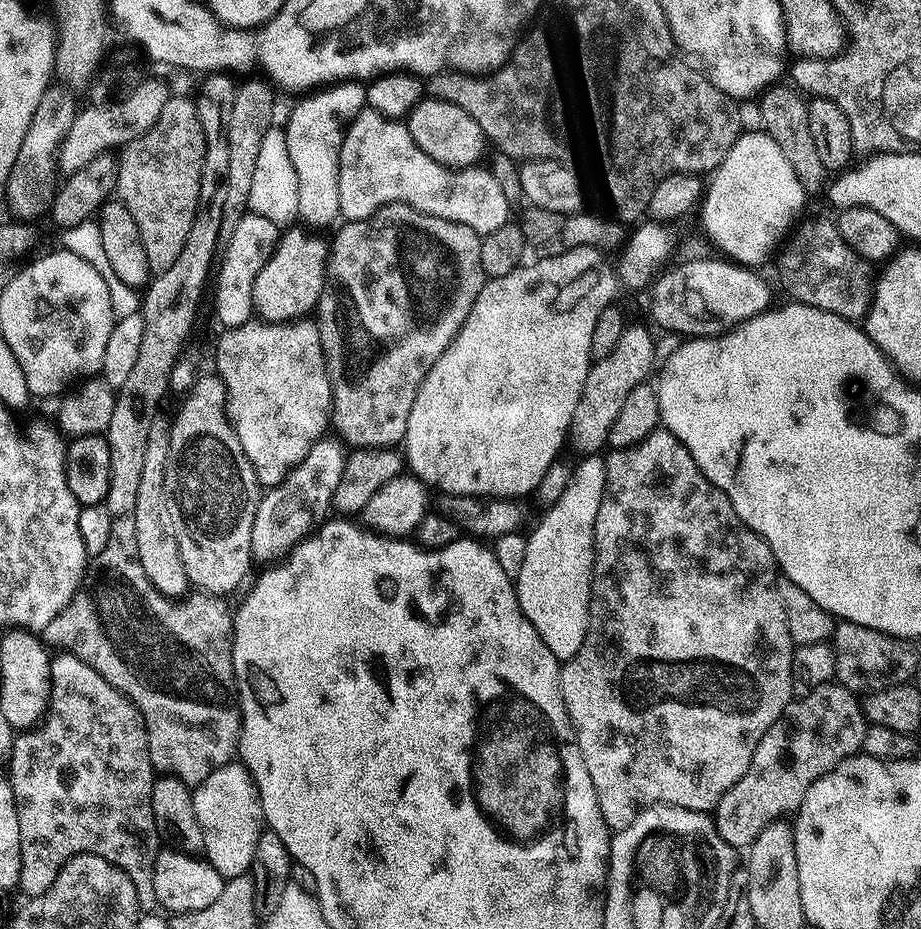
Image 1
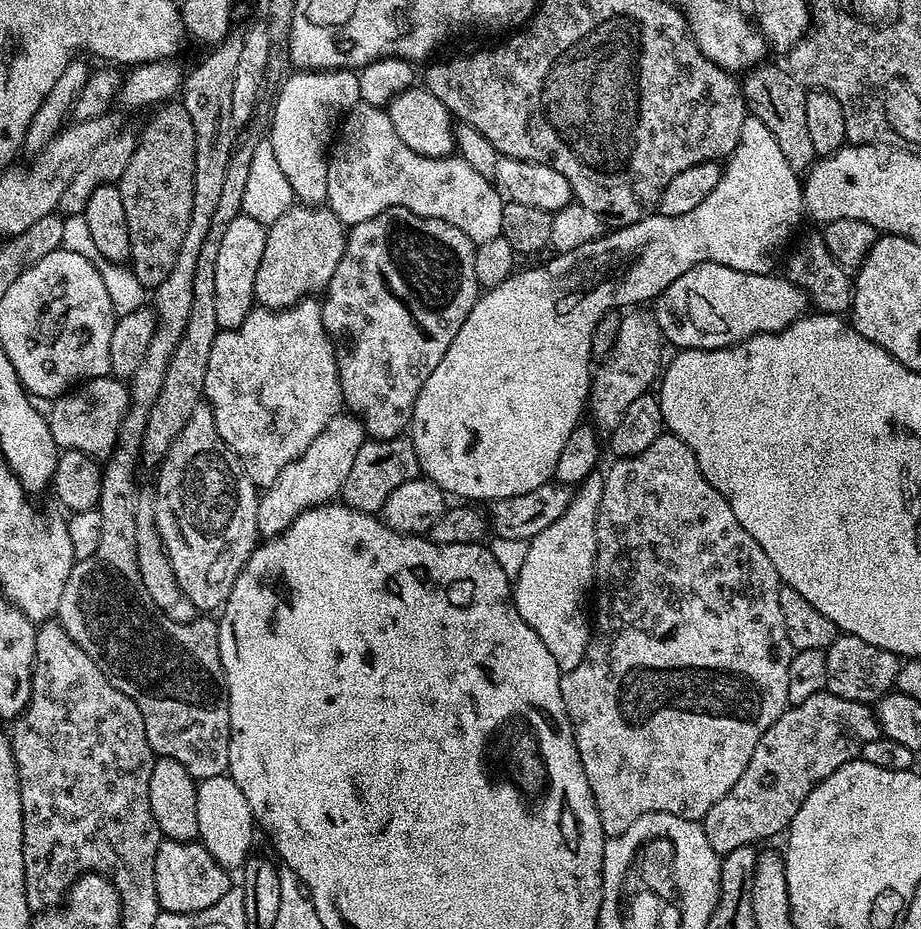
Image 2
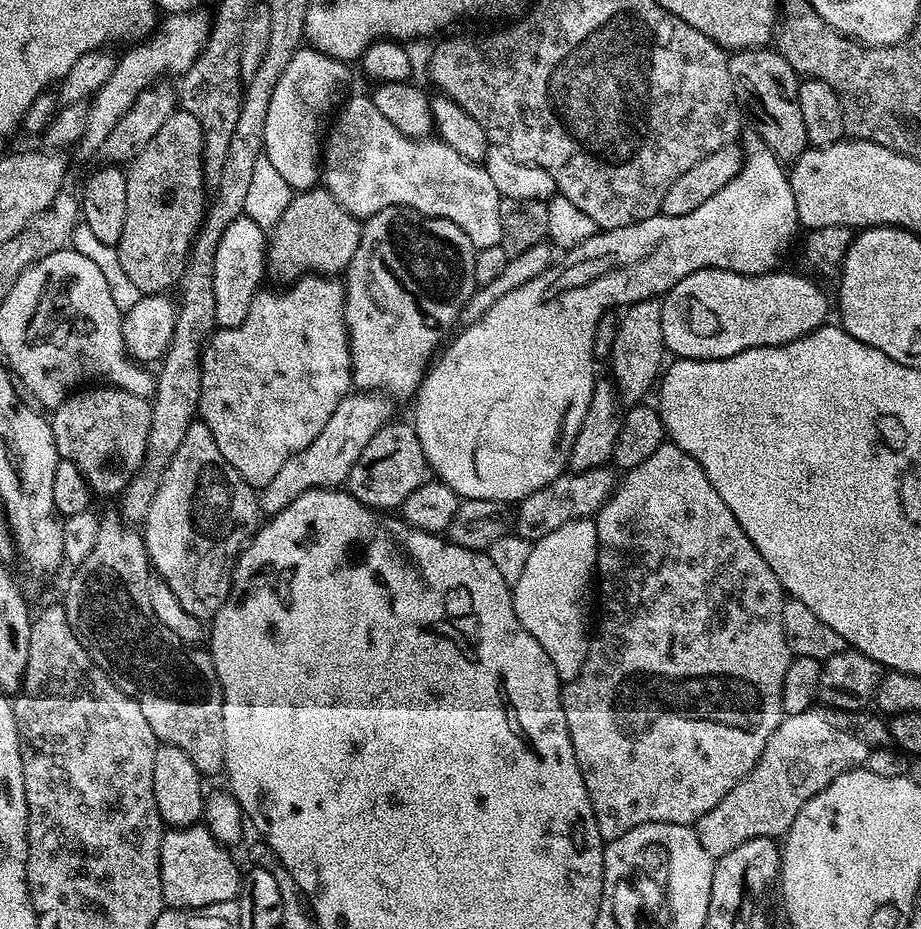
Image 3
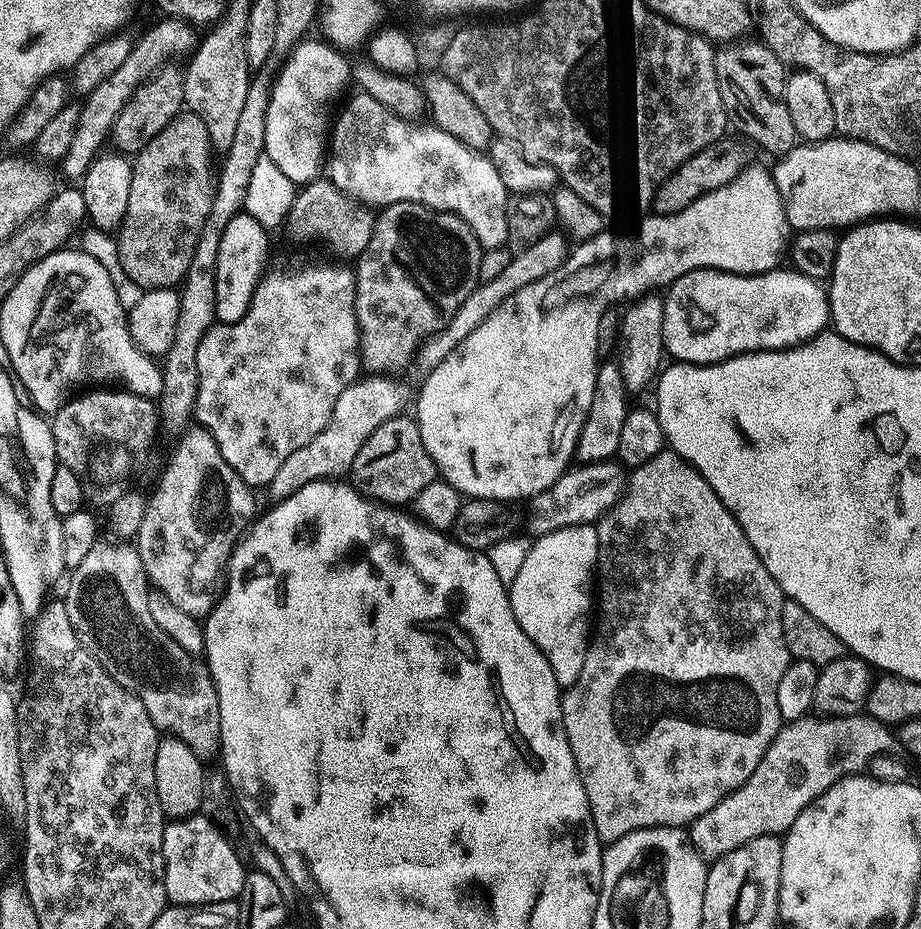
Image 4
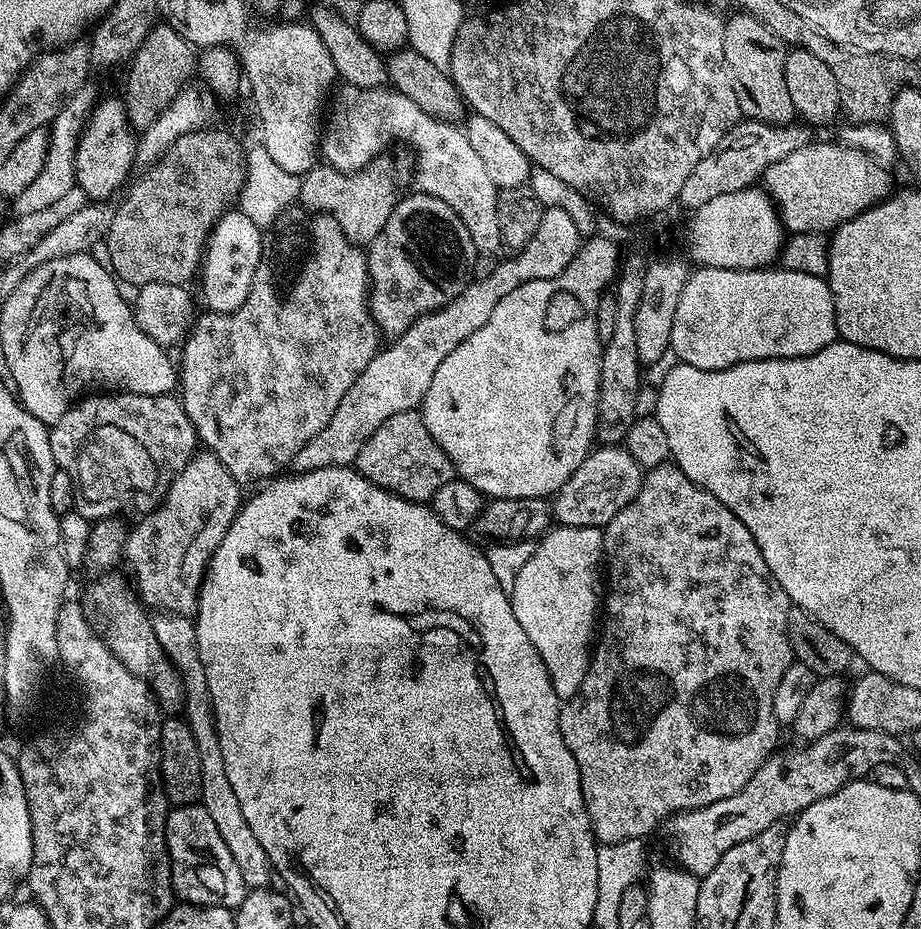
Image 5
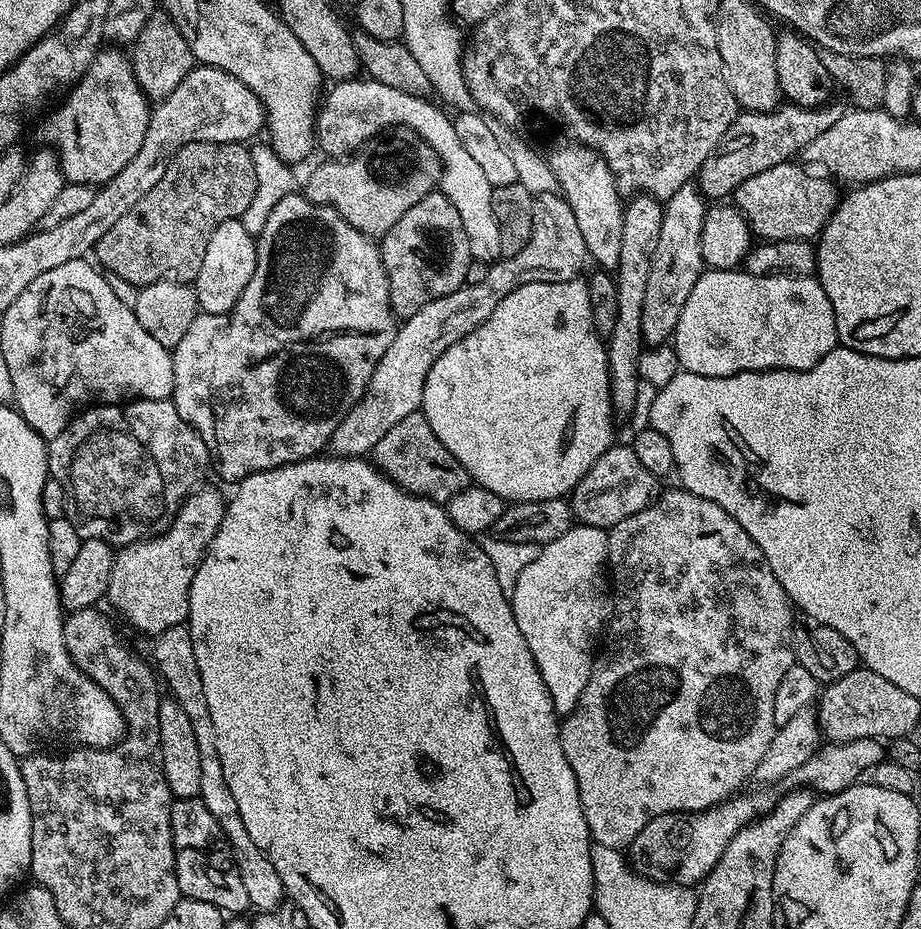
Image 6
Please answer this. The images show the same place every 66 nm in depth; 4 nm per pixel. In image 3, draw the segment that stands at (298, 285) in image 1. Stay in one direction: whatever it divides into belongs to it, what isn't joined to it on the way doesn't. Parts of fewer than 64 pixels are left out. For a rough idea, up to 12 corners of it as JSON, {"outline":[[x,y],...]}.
{"outline":[[327,188],[297,191],[267,237],[280,286],[343,273],[361,221]]}

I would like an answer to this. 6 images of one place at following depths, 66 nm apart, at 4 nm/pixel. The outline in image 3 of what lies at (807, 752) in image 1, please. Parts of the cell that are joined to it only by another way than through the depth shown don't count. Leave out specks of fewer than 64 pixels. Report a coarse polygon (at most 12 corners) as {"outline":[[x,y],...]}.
{"outline":[[867,710],[785,716],[754,770],[696,821],[719,858],[889,743]]}

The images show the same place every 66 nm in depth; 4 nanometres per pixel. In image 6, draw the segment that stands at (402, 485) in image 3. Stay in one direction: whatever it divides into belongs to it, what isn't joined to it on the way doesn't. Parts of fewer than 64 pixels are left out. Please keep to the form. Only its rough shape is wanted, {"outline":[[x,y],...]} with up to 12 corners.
{"outline":[[423,411],[370,456],[403,492],[447,505],[470,484]]}

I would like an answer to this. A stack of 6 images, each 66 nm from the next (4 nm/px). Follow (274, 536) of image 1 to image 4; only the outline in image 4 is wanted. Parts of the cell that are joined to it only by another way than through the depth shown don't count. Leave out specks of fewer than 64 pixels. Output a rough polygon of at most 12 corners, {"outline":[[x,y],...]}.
{"outline":[[392,374],[358,378],[266,492],[344,478],[362,442],[409,407]]}

